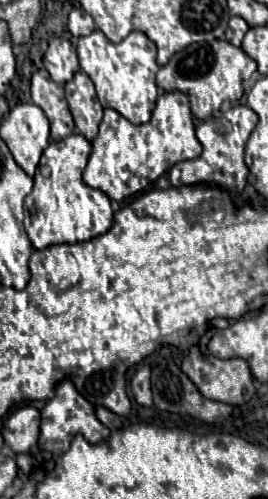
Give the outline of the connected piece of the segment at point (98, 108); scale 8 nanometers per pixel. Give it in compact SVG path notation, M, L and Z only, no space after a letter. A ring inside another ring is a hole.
M84 71L74 73L72 81L64 85L64 95L74 117L76 129L92 141L98 133L98 125L102 121L102 105L98 103L94 83Z

